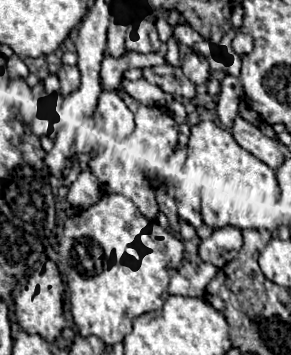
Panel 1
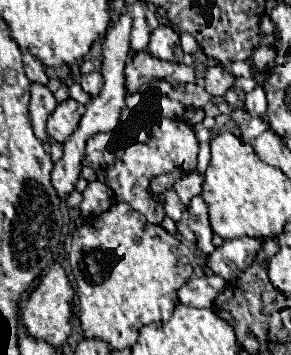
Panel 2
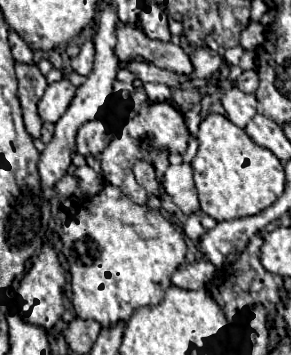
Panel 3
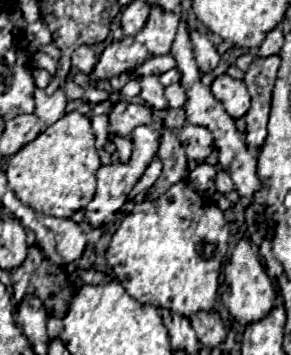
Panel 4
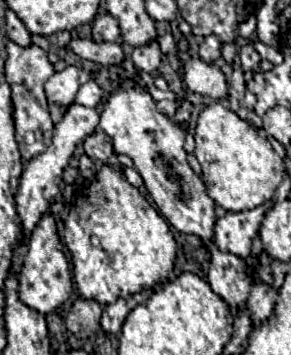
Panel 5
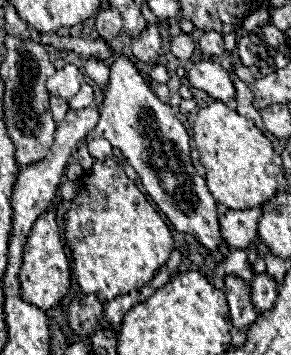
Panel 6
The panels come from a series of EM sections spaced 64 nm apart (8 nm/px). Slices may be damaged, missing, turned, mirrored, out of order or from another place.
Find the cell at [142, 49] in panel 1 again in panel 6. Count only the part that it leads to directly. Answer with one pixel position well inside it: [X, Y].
[164, 0]

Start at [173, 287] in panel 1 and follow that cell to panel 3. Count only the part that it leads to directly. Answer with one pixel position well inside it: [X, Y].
[190, 277]

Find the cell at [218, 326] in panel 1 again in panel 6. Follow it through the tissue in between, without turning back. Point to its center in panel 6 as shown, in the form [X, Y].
[179, 332]

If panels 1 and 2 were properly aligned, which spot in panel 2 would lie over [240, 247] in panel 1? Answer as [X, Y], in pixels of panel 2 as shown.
[248, 260]

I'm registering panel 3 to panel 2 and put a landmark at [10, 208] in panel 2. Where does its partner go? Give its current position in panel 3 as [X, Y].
[0, 195]

